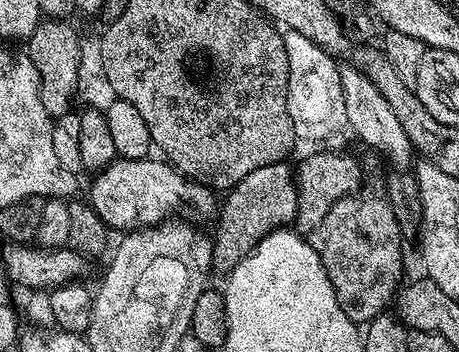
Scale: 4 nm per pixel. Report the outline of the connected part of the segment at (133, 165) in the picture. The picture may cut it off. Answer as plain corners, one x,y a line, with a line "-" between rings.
148,157
137,161
117,159
93,176
96,178
86,197
93,211
104,220
109,230
139,231
159,225
169,215
175,214
172,213
175,209
188,204
192,204
200,213
207,211
213,194
205,186
193,183
177,169
173,169
167,160
152,160

